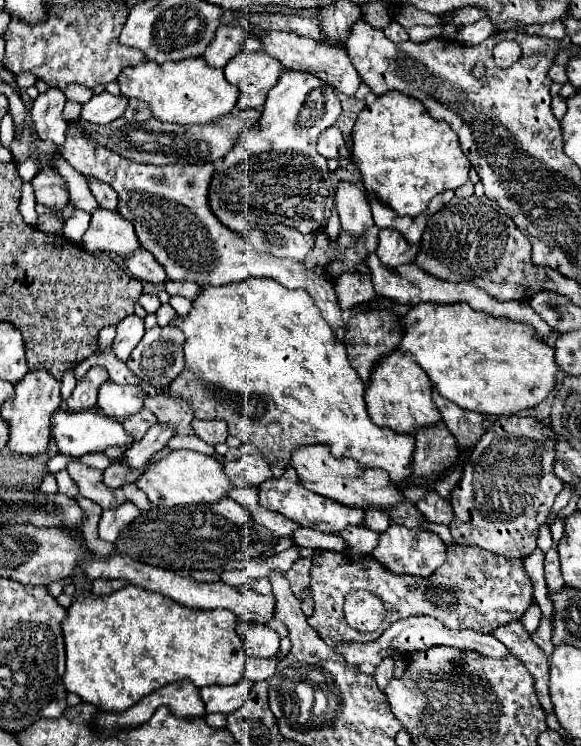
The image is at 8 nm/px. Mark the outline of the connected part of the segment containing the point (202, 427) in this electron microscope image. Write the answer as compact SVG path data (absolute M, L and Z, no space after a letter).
M192 420L192 428L196 436L210 446L222 444L228 438L228 426L222 420Z

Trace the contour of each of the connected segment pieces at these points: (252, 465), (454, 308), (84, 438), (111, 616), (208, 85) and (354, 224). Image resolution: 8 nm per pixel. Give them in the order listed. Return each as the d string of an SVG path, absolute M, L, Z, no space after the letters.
M240 444L236 450L228 450L228 454L222 456L222 466L232 488L244 488L248 484L260 486L264 480L272 478L268 462L254 444Z
M418 304L412 306L406 316L400 316L398 324L402 326L398 352L412 354L414 360L428 372L438 392L464 410L492 416L512 416L540 404L556 384L558 366L554 362L554 348L538 342L534 338L534 330L526 324L514 324L506 318L474 312L468 304Z
M60 406L54 410L52 418L50 418L50 434L56 440L56 446L62 454L68 456L82 456L86 452L102 452L108 446L124 446L124 444L132 444L134 438L128 436L122 428L120 422L116 422L114 418L108 418L104 414L94 414L94 412L70 412L66 410L66 406Z
M130 584L106 596L94 596L90 592L78 596L68 608L62 632L66 644L64 684L68 692L78 694L84 702L102 712L124 712L136 704L136 700L178 680L190 680L196 688L212 684L228 686L240 682L246 672L246 652L242 648L238 616L234 612L186 608L168 596L140 590Z
M190 58L182 62L142 62L132 68L124 68L118 76L120 92L126 98L138 98L152 110L152 118L172 124L204 124L230 114L238 100L238 90L224 80L222 68L208 66L202 58Z
M338 182L336 208L340 214L342 228L352 236L362 236L374 226L366 192L352 182Z

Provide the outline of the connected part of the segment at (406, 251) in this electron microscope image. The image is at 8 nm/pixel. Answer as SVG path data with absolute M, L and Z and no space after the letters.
M382 228L378 234L378 258L384 266L396 268L400 264L412 262L418 252L418 246L408 244L396 230L392 228Z

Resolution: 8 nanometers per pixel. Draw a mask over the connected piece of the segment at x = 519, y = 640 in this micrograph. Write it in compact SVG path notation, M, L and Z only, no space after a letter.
M512 620L508 624L498 626L492 632L494 638L498 638L514 656L518 656L526 668L530 668L530 674L534 676L534 686L536 692L540 696L540 704L544 708L544 712L552 712L552 700L550 700L550 692L548 692L548 660L542 654L542 650L538 646L534 646L534 642L530 640L530 634L524 630L520 620Z

